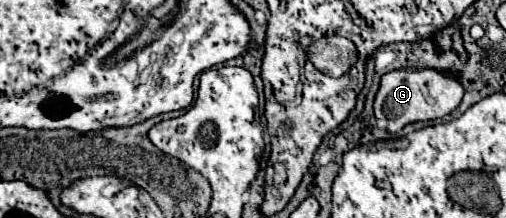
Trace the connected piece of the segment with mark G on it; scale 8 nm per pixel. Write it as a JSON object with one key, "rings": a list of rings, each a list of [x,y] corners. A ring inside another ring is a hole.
{"rings":[[[435,69],[421,71],[391,71],[381,77],[381,85],[373,103],[375,119],[387,121],[387,131],[397,133],[409,123],[433,121],[449,115],[463,99],[463,87],[453,73],[441,73]]]}

